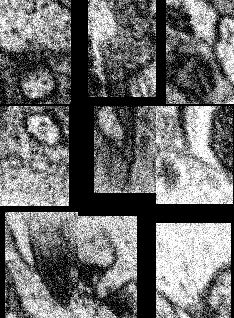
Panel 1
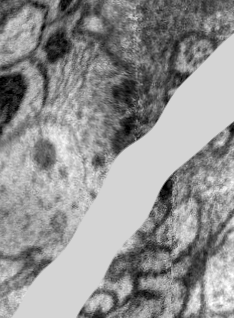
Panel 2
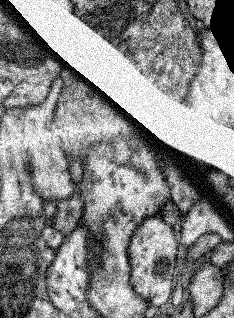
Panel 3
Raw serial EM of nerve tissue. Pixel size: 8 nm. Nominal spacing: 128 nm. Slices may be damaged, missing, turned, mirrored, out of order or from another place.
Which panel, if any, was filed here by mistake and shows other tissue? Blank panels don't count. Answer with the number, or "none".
3

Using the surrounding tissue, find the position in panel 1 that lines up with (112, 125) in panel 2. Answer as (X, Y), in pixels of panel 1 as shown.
(126, 116)

